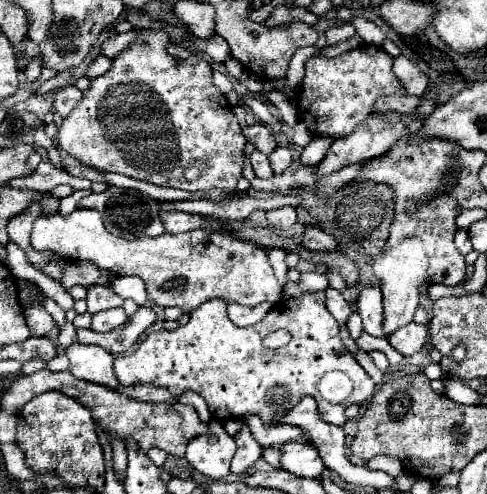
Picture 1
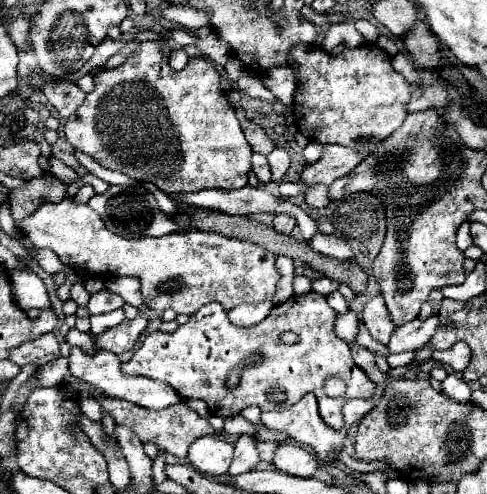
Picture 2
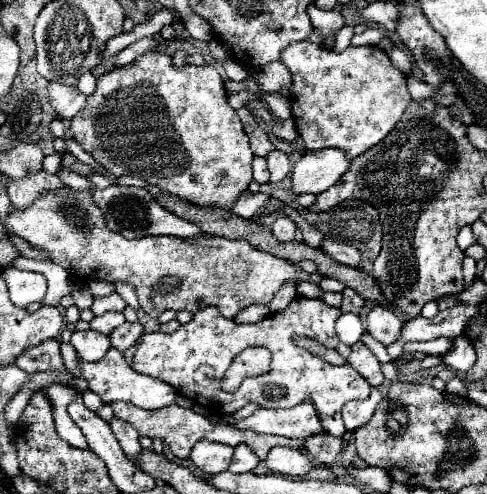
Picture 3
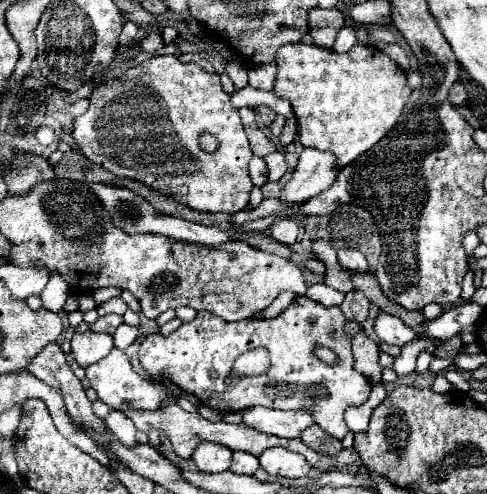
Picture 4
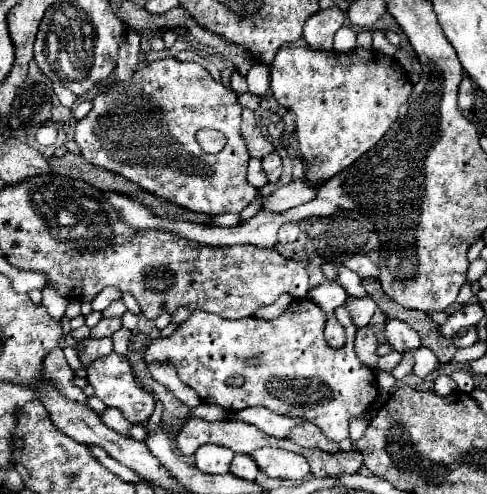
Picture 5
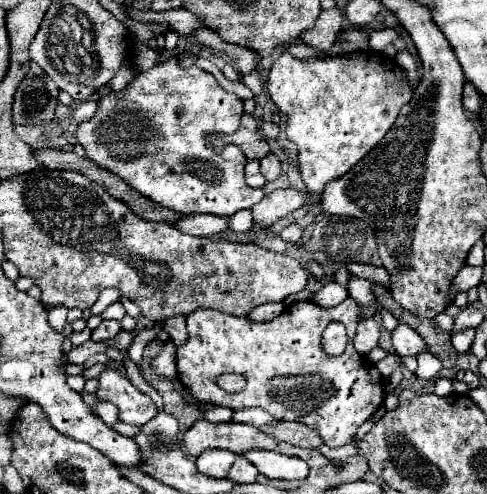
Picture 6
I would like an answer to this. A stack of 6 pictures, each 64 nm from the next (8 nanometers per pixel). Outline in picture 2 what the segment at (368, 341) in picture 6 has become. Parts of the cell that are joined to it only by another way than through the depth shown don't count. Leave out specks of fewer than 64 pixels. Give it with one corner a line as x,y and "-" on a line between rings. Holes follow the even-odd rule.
350,344
350,348
352,348
354,364
360,366
374,384
382,384
386,380
386,376
378,370
378,366
374,362
374,354
370,350
366,350
364,346
358,346
358,344

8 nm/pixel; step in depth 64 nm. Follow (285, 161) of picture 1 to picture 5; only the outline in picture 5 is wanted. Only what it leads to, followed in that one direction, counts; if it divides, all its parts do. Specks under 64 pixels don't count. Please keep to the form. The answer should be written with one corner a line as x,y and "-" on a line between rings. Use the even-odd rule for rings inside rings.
276,152
264,156
262,158
262,166
264,166
264,172
266,172
266,176
268,176
270,182
276,182
282,176
282,170
284,170
282,168
282,158

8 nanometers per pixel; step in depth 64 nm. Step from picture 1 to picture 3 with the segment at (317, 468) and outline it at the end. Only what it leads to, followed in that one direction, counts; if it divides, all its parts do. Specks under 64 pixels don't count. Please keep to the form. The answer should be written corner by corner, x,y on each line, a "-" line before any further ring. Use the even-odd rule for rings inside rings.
286,446
272,448
270,454
266,456
264,464
270,468
270,472
284,474
284,476
294,476
294,478
298,478
298,476
302,478
314,468
310,458
302,450
286,448

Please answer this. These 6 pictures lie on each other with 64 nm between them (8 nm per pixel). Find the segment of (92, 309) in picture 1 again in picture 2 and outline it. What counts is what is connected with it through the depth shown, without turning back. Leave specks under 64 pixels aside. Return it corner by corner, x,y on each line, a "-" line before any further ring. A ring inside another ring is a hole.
100,290
100,292
94,292
90,296
90,302
88,302
88,312
90,314
104,314
104,312
112,312
116,308
120,308
124,304
124,300
108,290

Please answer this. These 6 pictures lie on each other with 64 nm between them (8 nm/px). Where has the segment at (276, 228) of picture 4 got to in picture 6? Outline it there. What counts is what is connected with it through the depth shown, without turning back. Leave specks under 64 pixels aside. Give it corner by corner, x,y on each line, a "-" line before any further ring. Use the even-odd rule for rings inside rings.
290,224
280,232
280,238
284,242
298,242
302,238
302,228
298,224

